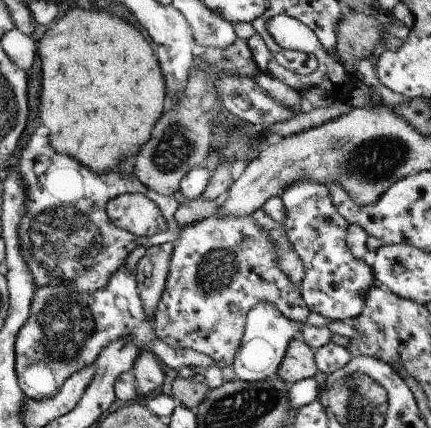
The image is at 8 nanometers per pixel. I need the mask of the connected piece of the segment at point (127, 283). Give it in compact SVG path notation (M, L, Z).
M123 264L105 285L105 289L99 289L97 293L81 293L73 285L62 283L36 289L31 315L16 339L16 372L21 389L26 397L35 401L55 396L68 377L93 365L101 352L121 337L129 337L129 341L139 349L149 349L171 369L215 365L209 355L191 348L169 347L157 337L140 297L139 282Z

